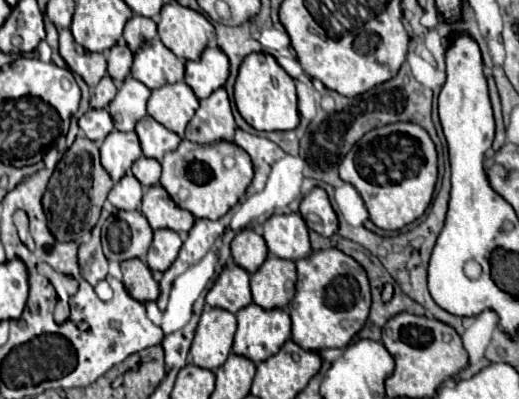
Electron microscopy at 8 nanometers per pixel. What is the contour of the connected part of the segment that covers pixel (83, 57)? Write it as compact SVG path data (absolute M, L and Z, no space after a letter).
M69 29L59 31L59 53L69 69L79 73L89 87L95 87L107 73L107 61L103 53L91 53L77 45Z

